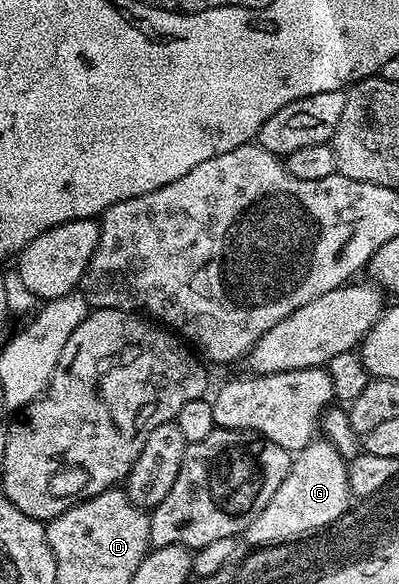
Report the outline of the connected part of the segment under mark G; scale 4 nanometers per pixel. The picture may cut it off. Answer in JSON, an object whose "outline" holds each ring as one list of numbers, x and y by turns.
{"outline":[[316,439,295,454,286,479,282,479,282,487,274,491,274,499,270,499,262,515,244,529,242,537,252,547,296,543,304,529,311,534,323,531,349,508,348,462,335,446,324,439]]}

